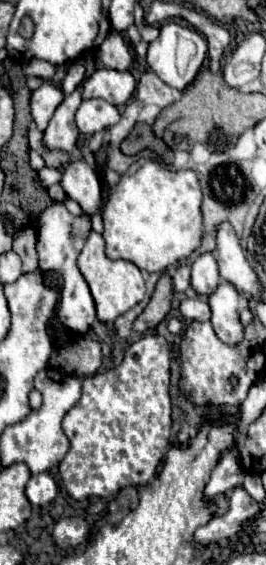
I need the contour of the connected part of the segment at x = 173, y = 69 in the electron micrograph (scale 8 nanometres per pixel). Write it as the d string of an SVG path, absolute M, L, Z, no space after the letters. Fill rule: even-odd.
M167 22L167 24L161 26L159 38L149 44L147 64L167 86L183 90L195 78L195 74L199 72L199 68L205 60L205 54L207 54L207 42L199 32L195 32L187 26L175 24L175 22Z

